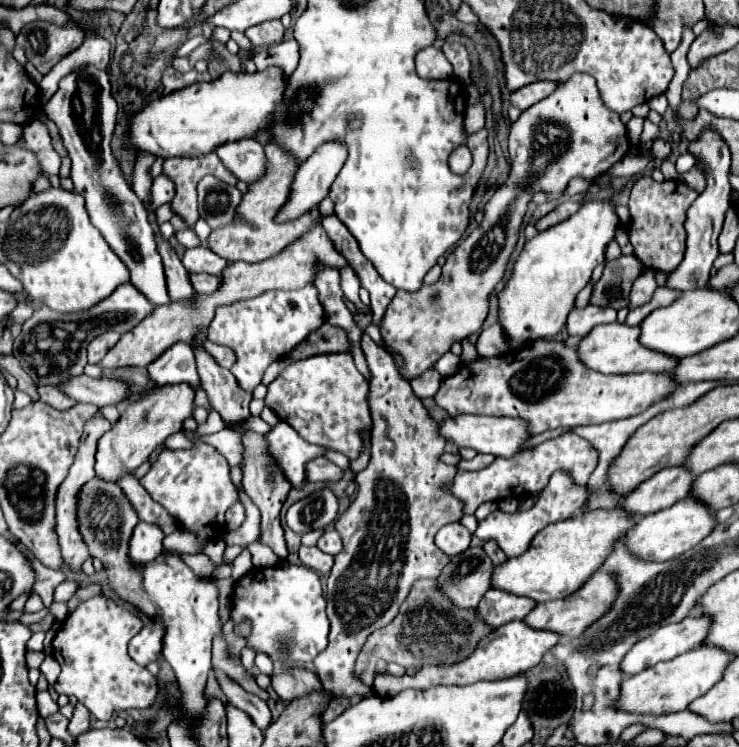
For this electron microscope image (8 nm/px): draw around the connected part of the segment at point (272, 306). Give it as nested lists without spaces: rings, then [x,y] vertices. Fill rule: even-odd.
[[[307,283],[297,291],[267,291],[255,299],[237,301],[219,307],[213,323],[207,329],[207,339],[225,345],[239,357],[239,369],[231,369],[237,383],[253,393],[261,383],[265,369],[285,353],[291,353],[309,333],[325,323],[325,311],[317,297],[317,287]]]

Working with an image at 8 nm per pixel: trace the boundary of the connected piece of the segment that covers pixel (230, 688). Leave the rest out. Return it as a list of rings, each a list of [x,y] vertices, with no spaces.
[[[213,669],[213,671],[215,671],[217,683],[221,685],[221,691],[223,691],[225,697],[227,697],[227,703],[233,705],[233,707],[237,707],[237,709],[241,709],[241,711],[245,711],[245,713],[253,719],[253,723],[255,723],[261,731],[265,731],[265,729],[271,725],[271,711],[269,711],[267,703],[265,703],[263,699],[259,699],[257,695],[243,691],[229,675],[225,675],[221,669]]]

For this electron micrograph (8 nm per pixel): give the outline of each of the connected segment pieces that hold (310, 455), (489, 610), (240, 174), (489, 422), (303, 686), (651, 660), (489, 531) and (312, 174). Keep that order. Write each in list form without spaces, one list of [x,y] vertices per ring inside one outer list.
[[[279,421],[273,431],[267,433],[267,441],[271,443],[273,457],[279,461],[293,487],[301,487],[305,483],[305,463],[321,457],[325,451],[323,447],[301,439],[299,433],[285,421]]]
[[[491,589],[479,603],[479,617],[491,623],[491,627],[495,629],[509,621],[525,619],[535,609],[535,605],[537,601],[533,599],[517,597],[499,589]]]
[[[241,139],[235,143],[225,143],[215,153],[223,159],[223,165],[239,181],[247,185],[257,183],[267,171],[265,149],[257,139]]]
[[[459,415],[441,423],[445,439],[453,439],[459,447],[471,447],[479,453],[491,453],[495,457],[513,457],[521,453],[523,445],[531,439],[525,419],[511,417],[485,417],[485,415]]]
[[[275,663],[271,687],[279,695],[281,703],[291,703],[293,699],[299,699],[311,693],[323,693],[323,687],[315,673],[307,669],[287,669],[281,663]]]
[[[687,615],[687,619],[665,625],[655,635],[635,643],[635,647],[623,659],[623,673],[637,675],[639,671],[673,659],[701,645],[709,635],[711,619],[707,615]]]
[[[557,471],[549,485],[541,491],[539,499],[535,501],[535,505],[529,509],[529,511],[523,511],[523,513],[503,513],[503,511],[493,511],[487,519],[483,519],[475,531],[475,535],[481,541],[487,541],[487,539],[495,539],[499,543],[499,547],[505,551],[505,555],[511,559],[511,557],[519,557],[523,555],[529,547],[531,547],[531,539],[543,529],[547,527],[549,523],[557,523],[557,521],[565,521],[569,519],[577,509],[583,507],[587,499],[587,487],[575,487],[575,483],[571,483],[571,477],[565,473],[565,471]]]
[[[327,141],[321,147],[317,147],[315,153],[311,157],[307,157],[307,161],[299,167],[295,181],[293,181],[293,189],[291,189],[291,199],[285,205],[285,211],[281,211],[277,215],[277,221],[283,223],[283,221],[297,219],[305,211],[309,211],[313,205],[317,205],[321,199],[325,199],[329,195],[331,183],[335,181],[341,167],[345,165],[345,159],[347,159],[347,145],[343,141]]]

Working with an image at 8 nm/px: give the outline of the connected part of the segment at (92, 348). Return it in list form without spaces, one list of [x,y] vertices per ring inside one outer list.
[[[109,331],[109,333],[103,333],[103,335],[95,337],[89,343],[89,347],[87,347],[87,351],[89,351],[89,363],[99,363],[105,357],[105,353],[119,341],[119,337],[121,335],[115,333],[115,331]]]

